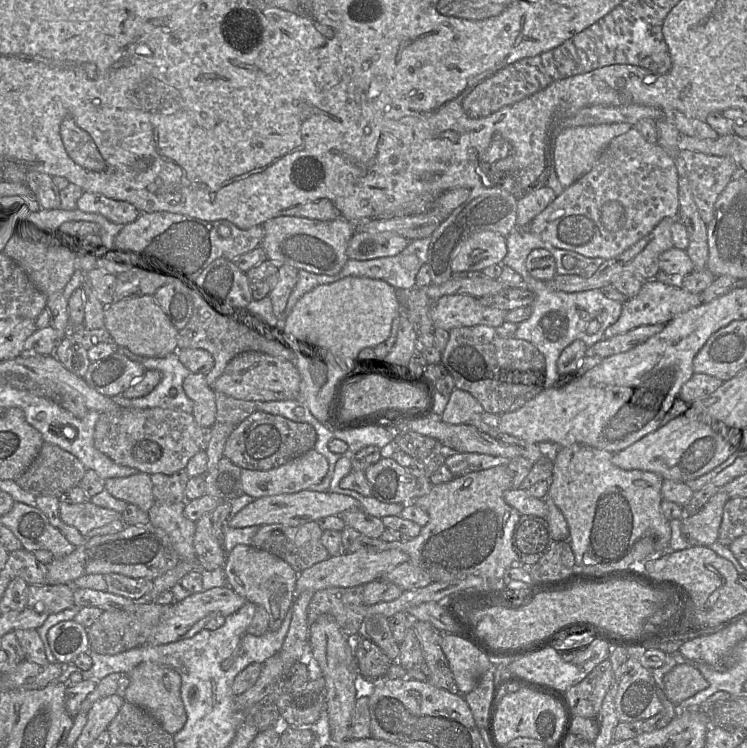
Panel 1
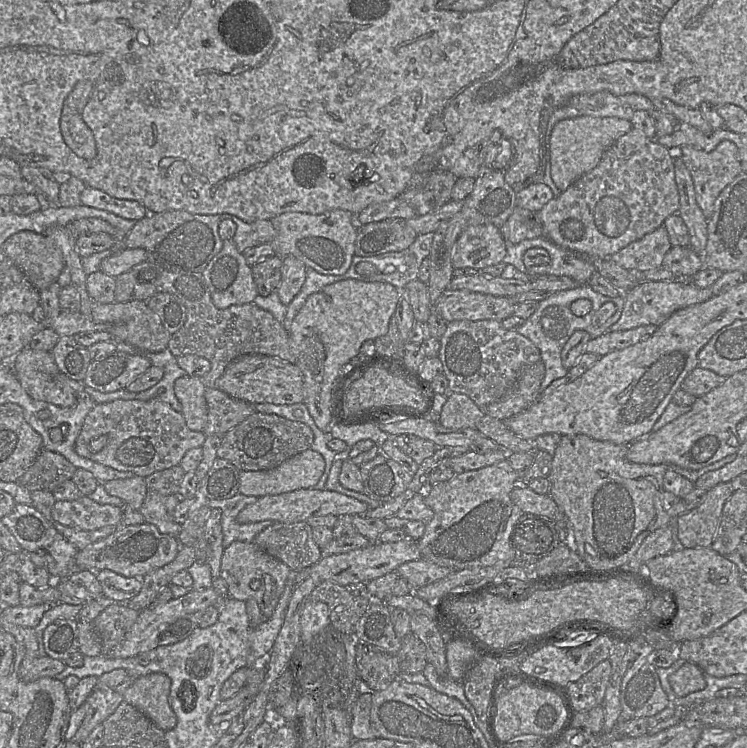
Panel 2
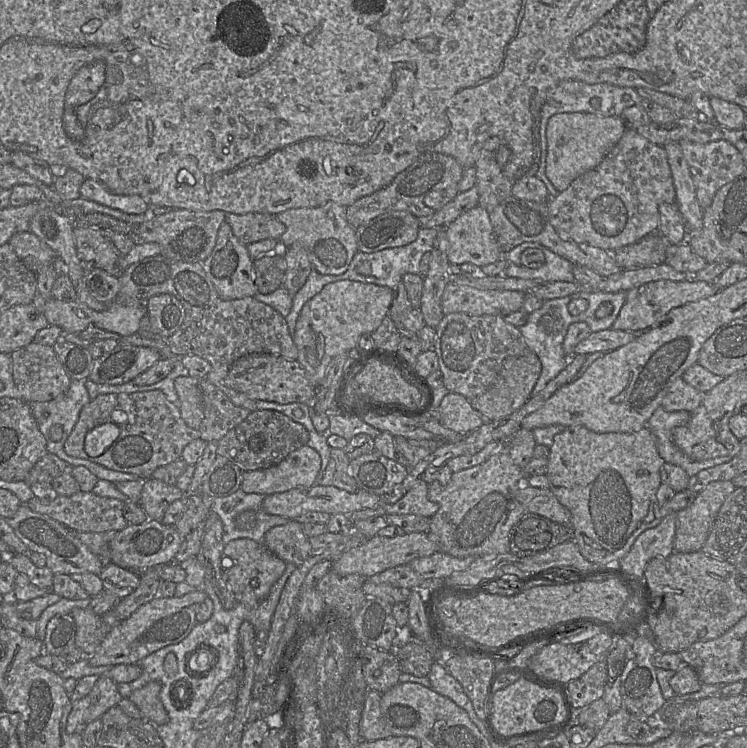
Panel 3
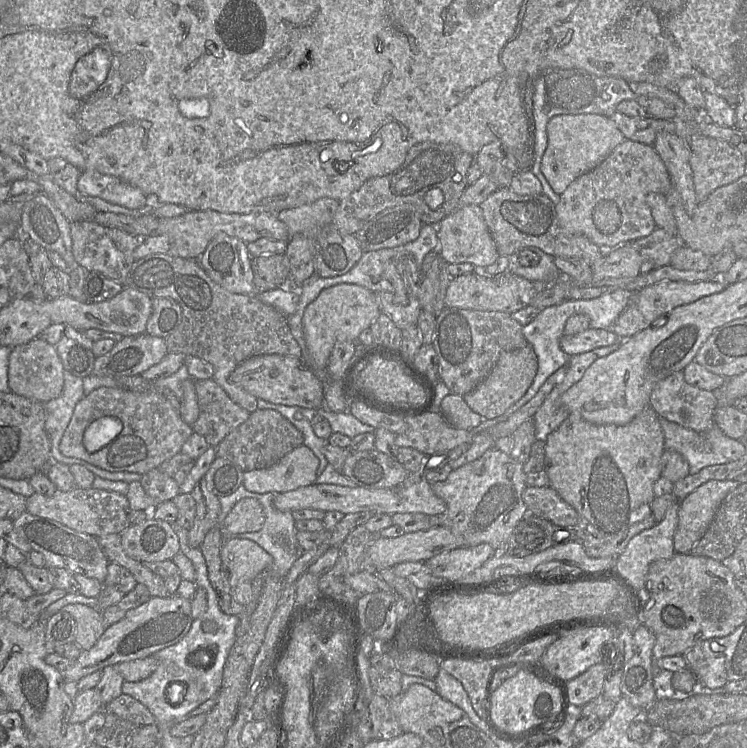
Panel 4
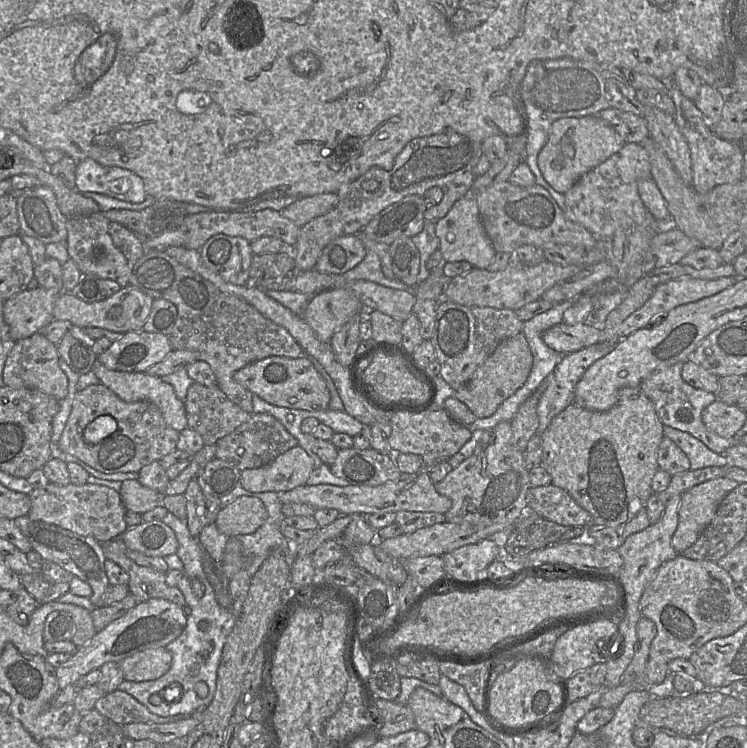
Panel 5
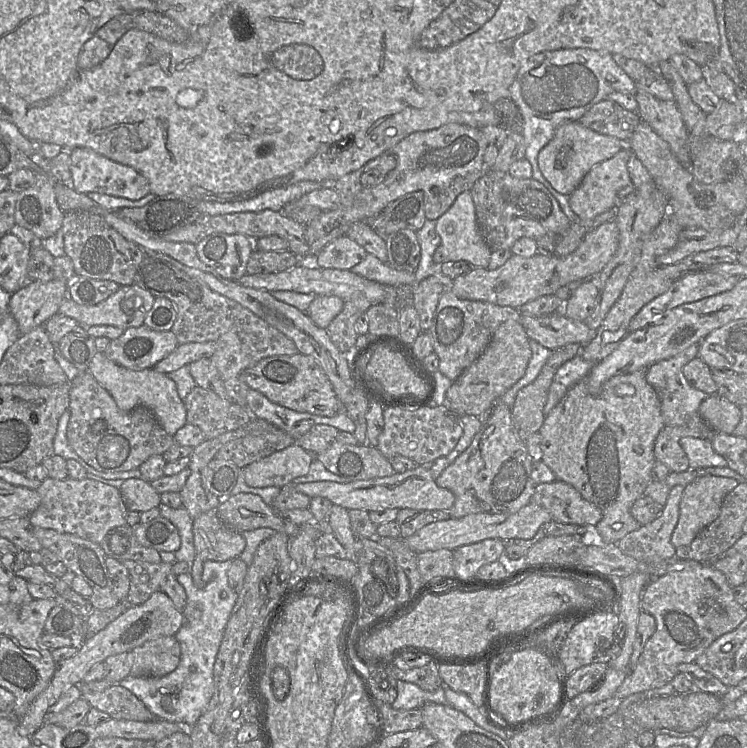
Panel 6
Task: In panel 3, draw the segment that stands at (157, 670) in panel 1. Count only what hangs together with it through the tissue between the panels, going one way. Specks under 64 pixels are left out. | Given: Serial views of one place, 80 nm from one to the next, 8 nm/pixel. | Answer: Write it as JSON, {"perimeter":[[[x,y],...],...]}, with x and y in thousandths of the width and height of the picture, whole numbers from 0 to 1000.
{"perimeter":[[[202,910],[193,918],[183,921],[171,932],[189,951],[193,961],[209,971],[226,965],[226,957],[214,936],[216,914]]]}

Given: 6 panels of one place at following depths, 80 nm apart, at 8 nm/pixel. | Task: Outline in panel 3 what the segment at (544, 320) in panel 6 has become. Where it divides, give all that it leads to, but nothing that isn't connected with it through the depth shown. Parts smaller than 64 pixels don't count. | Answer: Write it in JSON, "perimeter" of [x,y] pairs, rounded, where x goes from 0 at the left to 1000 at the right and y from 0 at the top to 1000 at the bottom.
{"perimeter":[[[819,439],[791,444],[786,452],[772,460],[768,473],[787,475],[794,471],[817,471],[845,457],[858,445]]]}

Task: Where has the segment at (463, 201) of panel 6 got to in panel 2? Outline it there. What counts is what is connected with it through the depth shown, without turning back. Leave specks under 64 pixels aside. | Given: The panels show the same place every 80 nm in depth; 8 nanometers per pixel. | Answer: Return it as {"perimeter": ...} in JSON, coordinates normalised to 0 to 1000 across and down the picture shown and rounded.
{"perimeter":[[[663,301],[628,302],[609,326],[605,353],[608,358],[645,361],[671,352],[677,338],[677,322]]]}

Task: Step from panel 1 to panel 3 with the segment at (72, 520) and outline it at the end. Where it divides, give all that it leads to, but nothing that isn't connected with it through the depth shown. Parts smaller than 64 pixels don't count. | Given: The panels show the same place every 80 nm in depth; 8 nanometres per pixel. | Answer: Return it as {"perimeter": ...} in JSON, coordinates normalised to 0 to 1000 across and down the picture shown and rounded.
{"perimeter":[[[104,656],[95,663],[76,662],[76,664],[64,674],[59,674],[51,666],[44,664],[35,675],[43,683],[80,698],[95,710],[118,713],[134,713],[149,709],[162,710],[171,702],[165,690],[167,671],[155,666],[137,664],[123,656]]]}

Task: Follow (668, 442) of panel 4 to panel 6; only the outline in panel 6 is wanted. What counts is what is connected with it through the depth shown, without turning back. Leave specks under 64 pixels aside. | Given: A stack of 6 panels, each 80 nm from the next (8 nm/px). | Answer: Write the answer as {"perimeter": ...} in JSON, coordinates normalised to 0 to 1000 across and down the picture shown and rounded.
{"perimeter":[[[918,583],[910,587],[909,594],[921,611],[925,627],[973,623],[971,612],[956,603],[950,587]]]}

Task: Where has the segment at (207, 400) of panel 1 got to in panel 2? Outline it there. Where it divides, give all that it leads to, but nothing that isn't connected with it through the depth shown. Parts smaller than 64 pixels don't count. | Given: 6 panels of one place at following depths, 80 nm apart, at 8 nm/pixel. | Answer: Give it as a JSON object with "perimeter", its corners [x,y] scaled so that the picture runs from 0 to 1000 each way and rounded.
{"perimeter":[[[261,503],[241,504],[233,513],[234,528],[244,541],[248,566],[257,576],[272,576],[277,566],[274,520],[270,507]]]}

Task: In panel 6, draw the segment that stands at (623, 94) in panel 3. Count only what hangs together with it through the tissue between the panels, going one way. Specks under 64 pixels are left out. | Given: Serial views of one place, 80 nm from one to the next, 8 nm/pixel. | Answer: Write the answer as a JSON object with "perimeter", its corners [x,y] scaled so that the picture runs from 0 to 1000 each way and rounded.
{"perimeter":[[[787,64],[748,66],[715,72],[700,83],[683,116],[683,132],[699,156],[703,213],[712,222],[712,238],[736,255],[766,298],[780,302],[786,309],[794,306],[793,298],[802,287],[791,294],[771,287],[763,278],[762,261],[748,258],[726,234],[720,223],[720,206],[740,184],[751,166],[774,162],[794,140],[811,132],[817,124],[829,123],[849,128],[851,120],[849,107],[823,84],[817,71]]]}

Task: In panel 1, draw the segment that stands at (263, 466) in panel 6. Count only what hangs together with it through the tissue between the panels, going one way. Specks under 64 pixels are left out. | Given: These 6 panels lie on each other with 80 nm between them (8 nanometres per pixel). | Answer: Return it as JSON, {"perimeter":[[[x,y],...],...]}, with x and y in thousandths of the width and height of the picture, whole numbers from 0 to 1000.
{"perimeter":[[[416,600],[363,628],[323,627],[327,660],[340,667],[372,660],[396,659],[427,647],[439,631],[439,616]]]}

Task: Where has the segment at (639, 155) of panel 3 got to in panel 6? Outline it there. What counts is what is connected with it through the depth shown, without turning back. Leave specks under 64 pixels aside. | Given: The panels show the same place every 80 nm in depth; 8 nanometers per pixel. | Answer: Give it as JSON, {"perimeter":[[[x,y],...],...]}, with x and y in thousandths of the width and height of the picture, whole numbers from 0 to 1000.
{"perimeter":[[[835,194],[821,210],[794,222],[779,239],[775,249],[762,261],[762,274],[776,291],[791,294],[830,273],[829,257],[846,246],[839,218],[846,202]]]}

